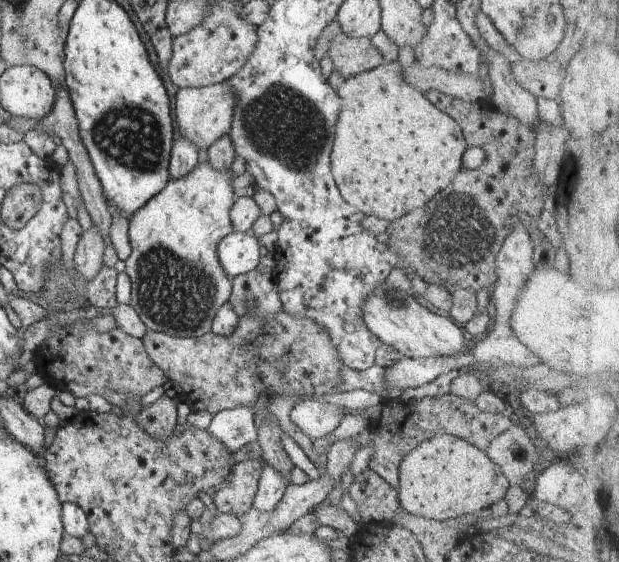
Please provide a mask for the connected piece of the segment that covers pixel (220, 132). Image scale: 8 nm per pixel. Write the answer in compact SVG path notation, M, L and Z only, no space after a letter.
M228 81L199 88L181 88L176 94L176 121L185 140L200 149L208 149L231 130L237 98Z

